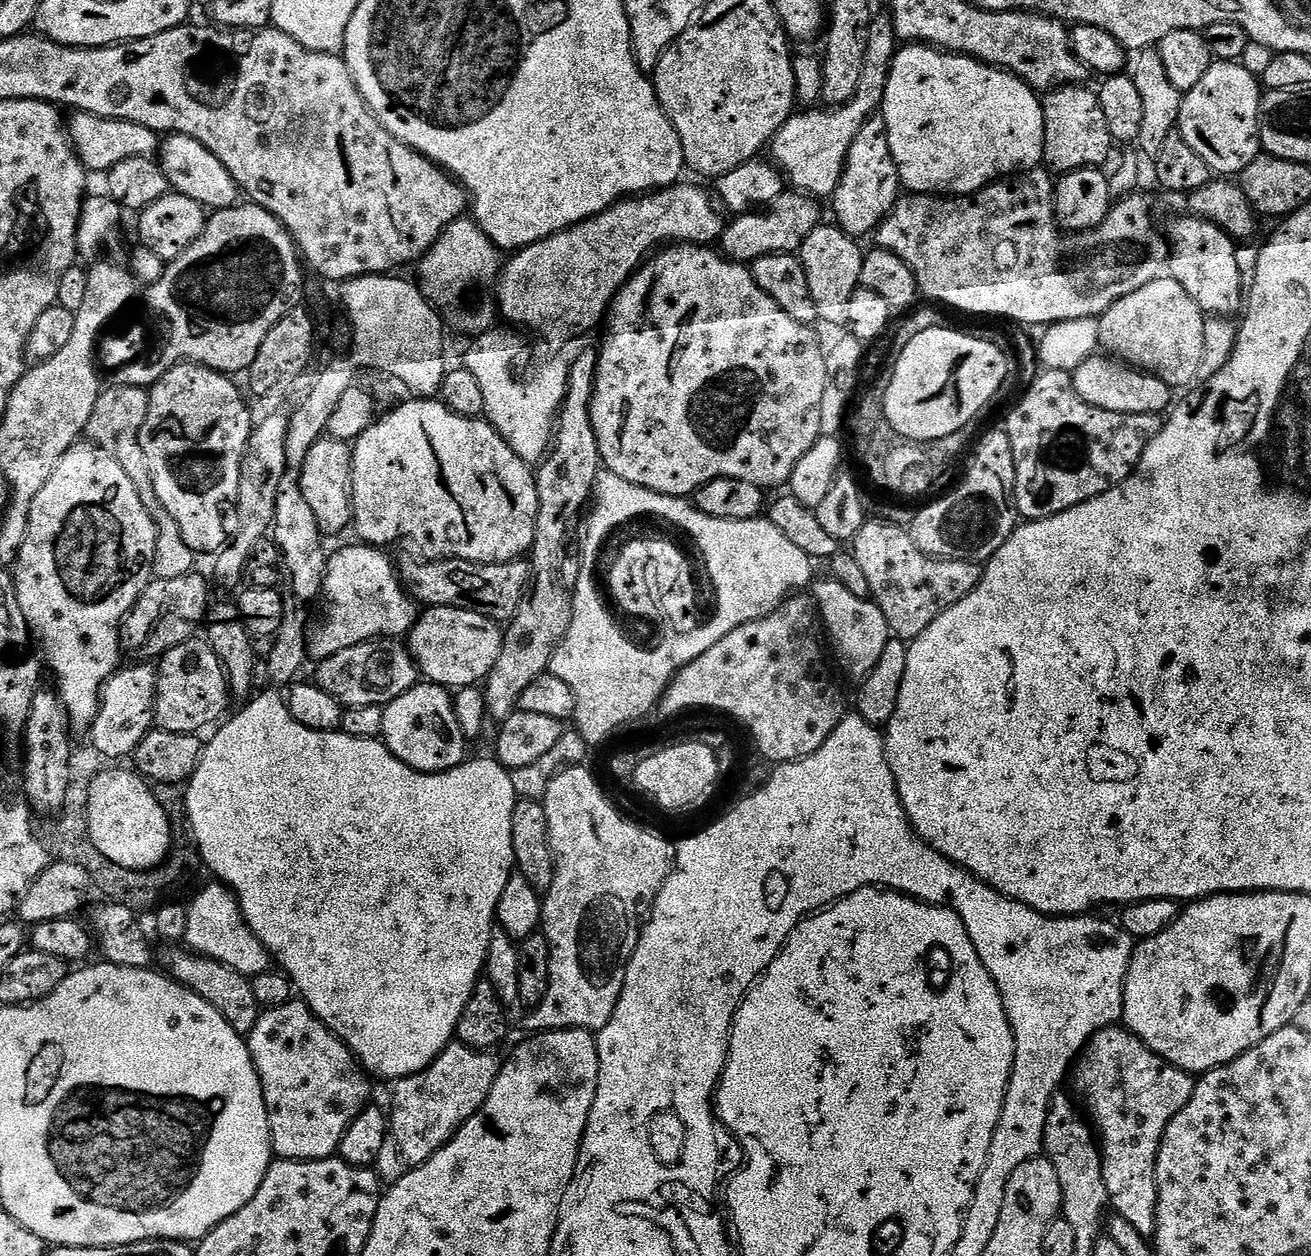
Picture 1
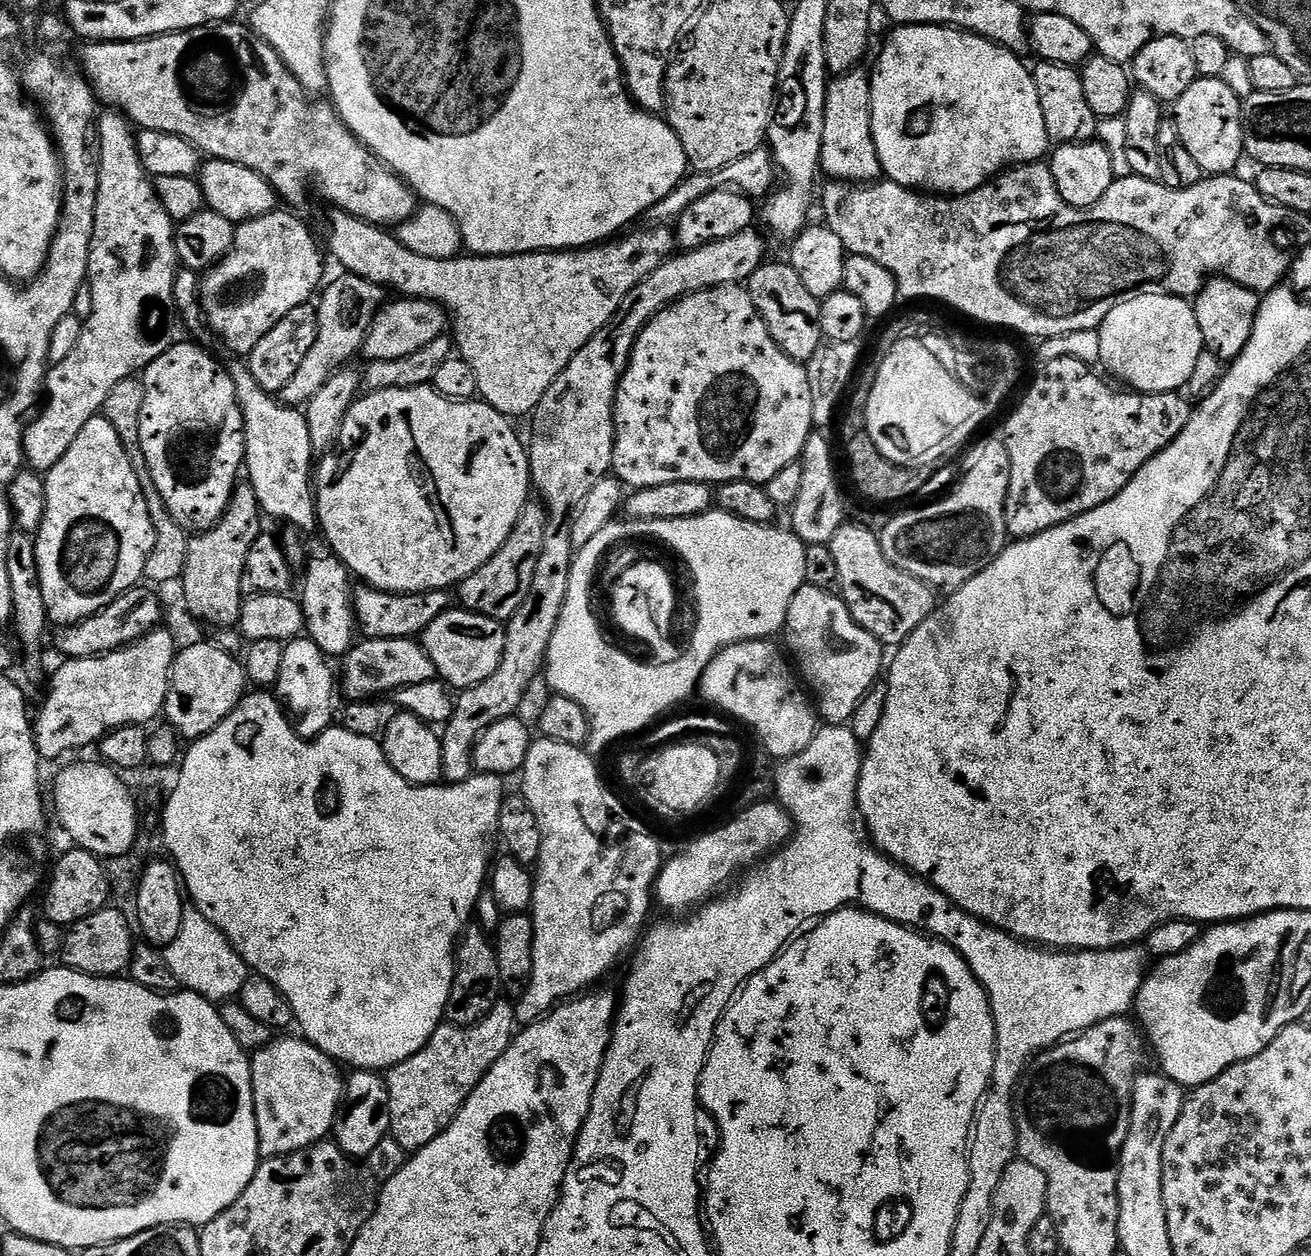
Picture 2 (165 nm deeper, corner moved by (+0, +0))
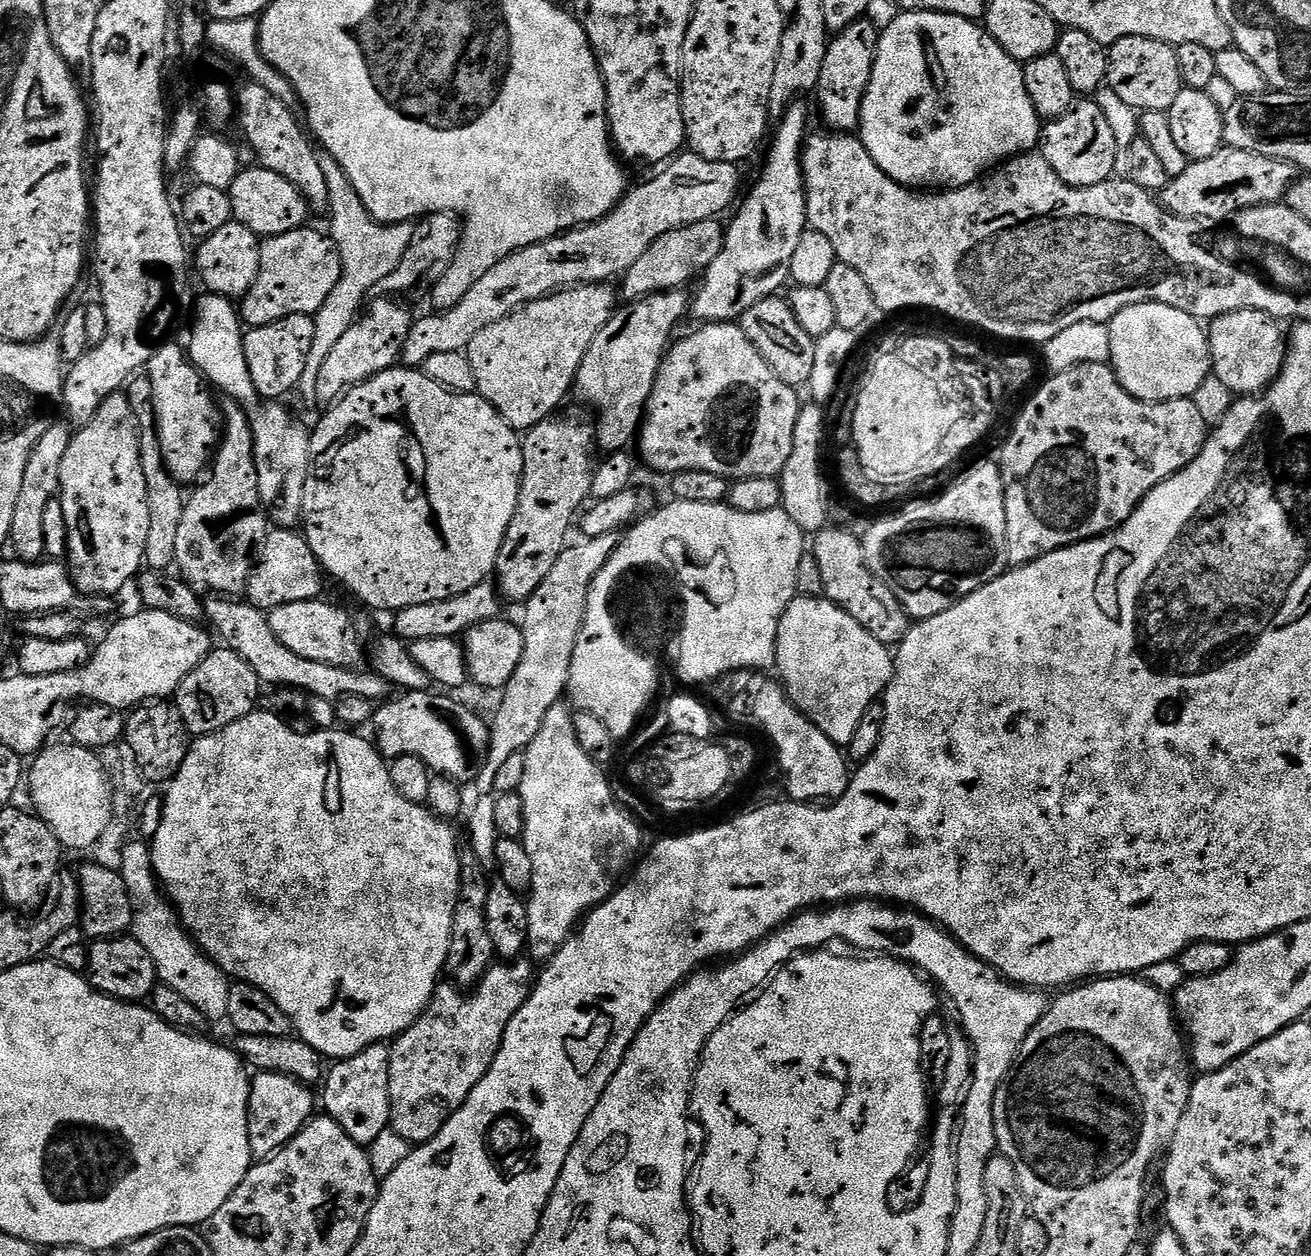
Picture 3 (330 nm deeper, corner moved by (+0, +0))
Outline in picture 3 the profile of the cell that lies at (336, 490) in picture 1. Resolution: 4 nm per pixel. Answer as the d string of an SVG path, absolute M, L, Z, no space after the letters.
M376 299L367 305L366 311L357 319L356 324L350 326L350 330L346 330L346 334L342 334L341 340L334 345L334 350L330 350L326 362L322 362L322 370L318 370L315 399L321 400L324 406L335 404L349 388L365 384L378 373L397 367L398 361L401 359L406 334L410 334L412 329L413 313L410 314L402 305L395 304L392 301L395 299Z

